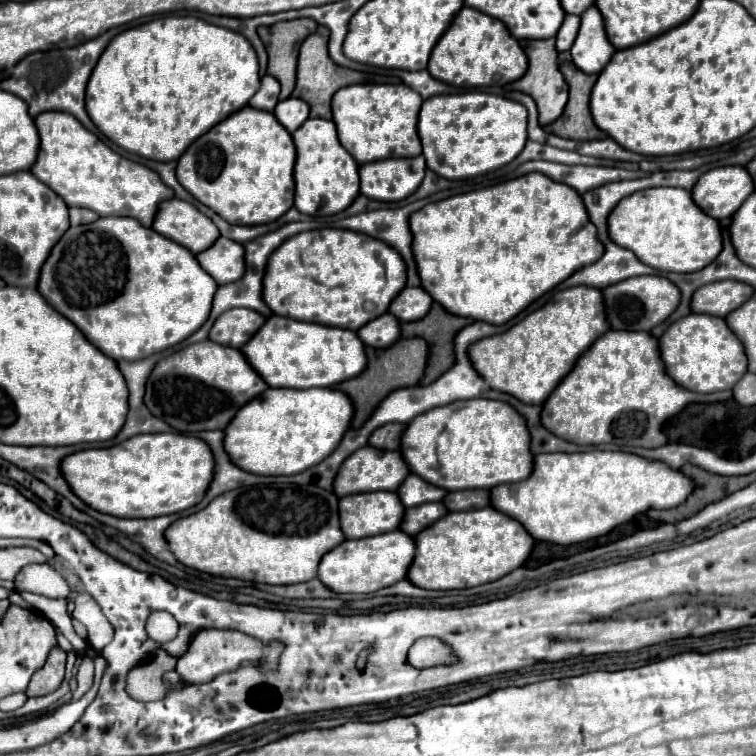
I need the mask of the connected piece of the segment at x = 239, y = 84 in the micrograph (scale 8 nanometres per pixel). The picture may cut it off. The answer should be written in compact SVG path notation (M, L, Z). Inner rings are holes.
M164 16L164 18L156 18L150 20L138 28L130 28L122 34L118 34L108 48L102 52L102 58L98 60L96 68L90 74L90 82L86 86L86 112L90 114L92 122L98 126L98 130L110 138L114 144L118 144L120 148L134 152L138 156L150 158L150 160L160 160L160 162L170 162L170 160L178 160L186 148L198 140L202 134L206 134L210 128L214 128L218 122L222 122L224 118L228 118L230 114L238 112L240 108L244 108L248 104L248 100L256 94L260 86L260 74L258 74L258 58L256 52L252 48L250 42L246 42L246 38L242 38L242 34L222 28L222 26L214 26L214 24L206 24L204 20L196 20L194 16Z

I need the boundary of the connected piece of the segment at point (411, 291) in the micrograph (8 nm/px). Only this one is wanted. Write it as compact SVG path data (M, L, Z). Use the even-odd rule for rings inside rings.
M404 288L396 300L390 304L390 314L394 314L400 322L412 322L412 320L422 320L432 306L430 294L418 288Z

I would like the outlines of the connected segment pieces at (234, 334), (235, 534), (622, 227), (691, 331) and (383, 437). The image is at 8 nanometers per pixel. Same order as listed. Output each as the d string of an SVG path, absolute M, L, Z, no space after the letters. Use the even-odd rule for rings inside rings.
M232 308L214 322L210 330L210 340L224 346L242 348L264 326L264 322L266 318L256 310Z
M262 484L230 490L214 498L204 510L180 518L166 530L166 540L178 562L214 576L240 578L266 584L300 584L318 576L318 562L326 550L344 542L346 536L338 518L338 496L320 486Z
M650 188L626 196L610 214L608 230L618 246L632 250L644 264L664 272L702 270L722 252L718 220L704 214L684 188Z
M690 314L674 322L664 332L664 336L660 336L660 354L668 376L692 392L708 394L732 390L736 382L748 372L748 356L742 342L720 316Z
M386 424L384 428L378 428L370 436L370 444L382 450L400 450L400 440L404 430L406 430L406 424Z

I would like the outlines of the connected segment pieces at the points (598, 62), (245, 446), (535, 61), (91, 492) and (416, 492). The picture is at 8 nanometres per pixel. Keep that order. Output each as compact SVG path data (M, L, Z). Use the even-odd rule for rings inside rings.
M590 6L582 16L582 26L576 42L570 48L572 62L586 74L598 74L614 54L614 46L608 42L604 22L596 6Z
M268 388L258 398L250 400L226 428L224 448L230 454L230 460L246 472L262 474L262 476L292 476L300 474L322 460L326 460L344 438L350 428L354 416L352 400L334 388L308 388L308 390L292 390L292 388Z
M554 38L526 40L526 42L522 42L522 46L524 46L524 52L528 56L528 70L520 80L512 82L508 88L510 90L520 90L520 92L526 92L526 94L534 96L534 100L538 104L538 120L540 120L542 126L546 126L562 114L562 110L568 102L568 86L566 86L564 76L558 70L558 64L556 64L558 52L554 48Z
M164 432L140 434L112 448L70 454L62 460L62 474L94 510L120 518L156 518L194 508L212 484L214 466L214 454L202 438Z
M410 474L402 486L398 488L398 494L402 498L402 504L404 508L410 508L410 506L418 506L422 502L438 502L442 500L448 492L438 488L438 486L432 486L430 482L424 482L420 476L416 474Z

